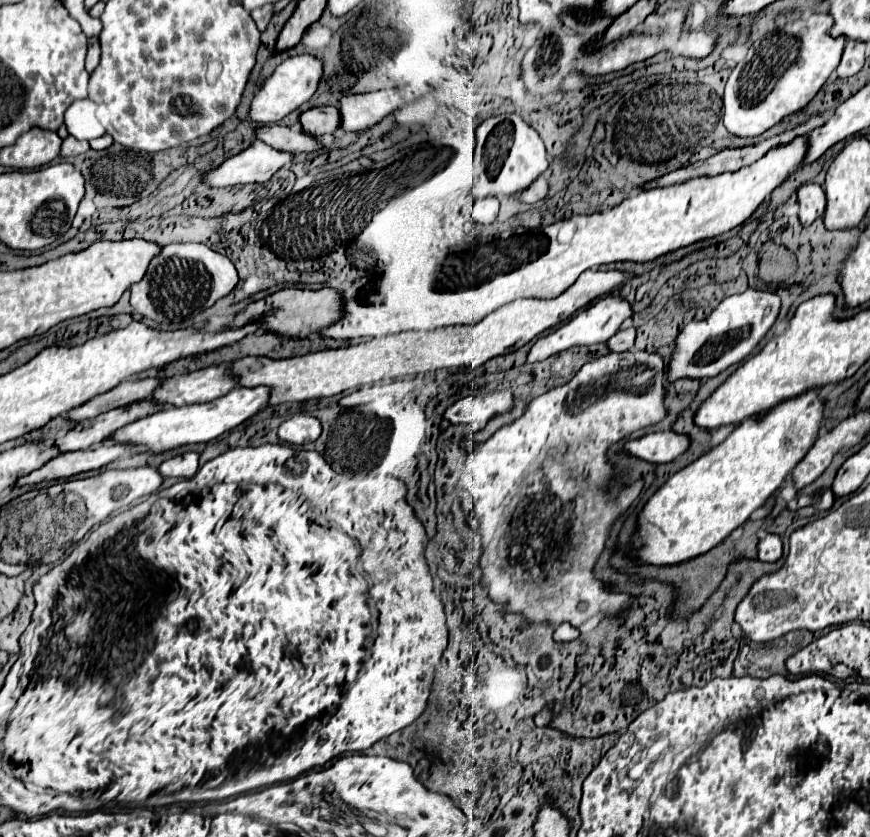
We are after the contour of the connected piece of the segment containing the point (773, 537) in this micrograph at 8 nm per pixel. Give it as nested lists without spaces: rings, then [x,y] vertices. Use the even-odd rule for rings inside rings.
[[[766,533],[764,539],[758,541],[758,559],[760,561],[776,561],[782,555],[782,541],[776,533]]]

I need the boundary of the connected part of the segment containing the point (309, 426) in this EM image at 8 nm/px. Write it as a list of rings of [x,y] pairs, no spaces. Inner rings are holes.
[[[298,413],[284,421],[278,429],[278,437],[284,443],[294,443],[294,445],[304,445],[308,441],[316,441],[322,433],[322,425],[316,417]]]

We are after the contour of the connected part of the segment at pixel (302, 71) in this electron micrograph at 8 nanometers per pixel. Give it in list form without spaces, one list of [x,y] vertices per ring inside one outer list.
[[[308,53],[288,57],[286,61],[282,61],[276,67],[276,71],[258,89],[258,93],[252,101],[252,107],[250,107],[250,119],[260,125],[268,125],[268,123],[276,123],[276,121],[284,119],[288,113],[298,109],[302,103],[310,101],[310,97],[316,93],[316,89],[320,85],[322,75],[324,75],[324,61],[320,57],[308,55]]]

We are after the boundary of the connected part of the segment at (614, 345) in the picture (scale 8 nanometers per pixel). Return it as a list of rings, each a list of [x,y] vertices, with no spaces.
[[[634,327],[622,329],[622,331],[618,331],[614,337],[610,337],[610,339],[606,341],[606,345],[608,345],[610,351],[628,351],[628,349],[632,349],[632,345],[634,345],[634,337],[636,337],[636,329],[634,329]]]

